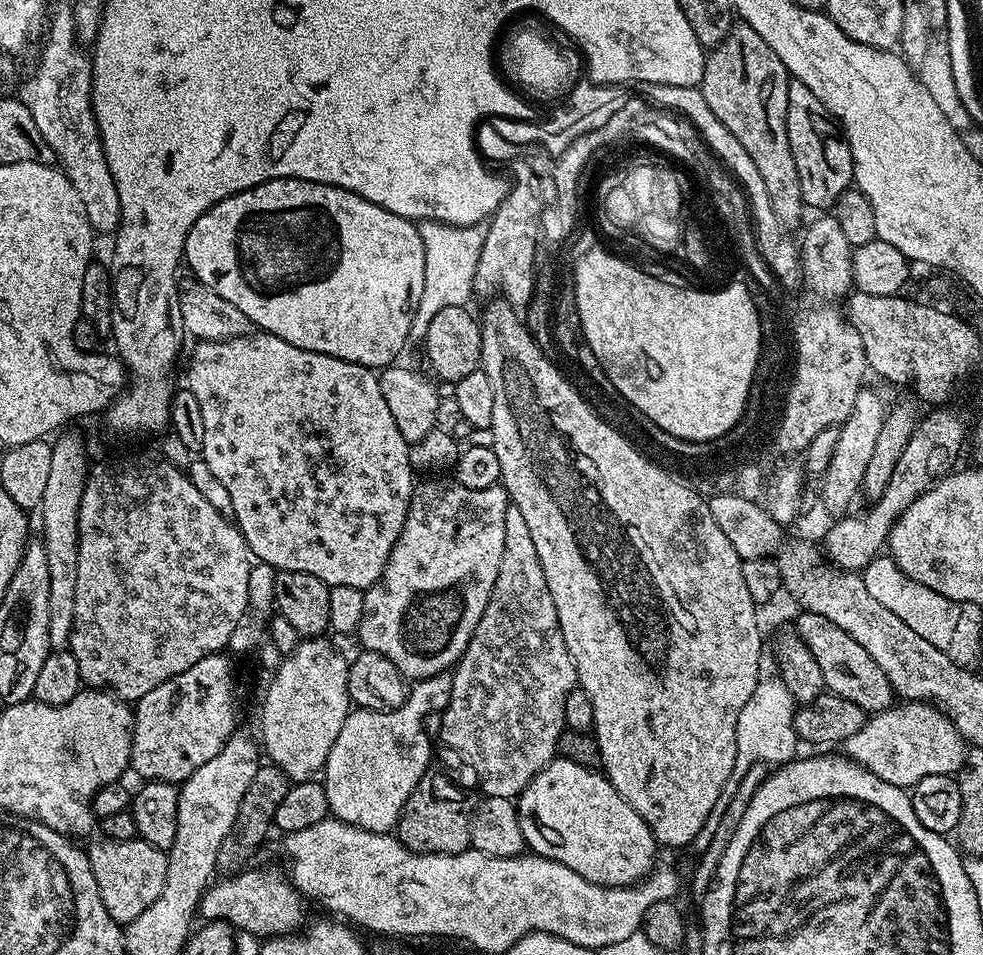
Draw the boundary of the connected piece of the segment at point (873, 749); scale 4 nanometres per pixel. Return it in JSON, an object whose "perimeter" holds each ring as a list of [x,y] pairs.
{"perimeter":[[[900,702],[884,711],[869,715],[864,721],[862,730],[846,738],[842,746],[843,755],[861,764],[868,772],[873,772],[882,778],[882,782],[890,782],[894,786],[911,790],[922,778],[930,778],[930,774],[951,776],[960,770],[964,761],[966,741],[954,726],[954,722],[945,716],[931,702]]]}

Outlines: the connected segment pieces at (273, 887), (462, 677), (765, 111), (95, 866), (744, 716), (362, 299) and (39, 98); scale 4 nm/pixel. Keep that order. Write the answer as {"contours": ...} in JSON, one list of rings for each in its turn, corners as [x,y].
{"contours":[[[[241,870],[209,884],[200,900],[199,915],[204,916],[205,921],[227,920],[233,929],[261,938],[286,936],[289,932],[297,931],[305,923],[306,900],[292,885],[292,881],[281,873],[280,877],[276,872],[248,871]]],[[[509,506],[504,515],[506,518],[506,538],[502,546],[502,566],[498,566],[498,578],[494,582],[494,590],[490,594],[490,602],[486,602],[486,610],[482,610],[482,618],[466,646],[466,650],[456,663],[451,673],[453,689],[450,690],[449,704],[444,708],[440,724],[440,736],[460,756],[465,756],[472,763],[476,776],[480,779],[481,793],[484,796],[519,797],[527,784],[529,784],[541,770],[554,759],[557,759],[556,747],[558,738],[564,731],[564,715],[566,714],[566,694],[577,687],[576,667],[570,658],[570,650],[566,650],[566,638],[562,638],[562,630],[558,626],[558,610],[554,610],[554,598],[550,598],[550,586],[546,586],[546,574],[542,574],[542,562],[538,558],[538,549],[530,538],[530,530],[526,521],[522,519],[522,510]]],[[[736,22],[722,43],[705,55],[704,73],[698,87],[710,110],[714,110],[714,115],[750,153],[750,159],[758,166],[770,193],[774,214],[778,214],[785,229],[792,230],[806,213],[806,205],[802,186],[798,186],[798,166],[794,166],[794,154],[786,130],[789,79],[782,58],[778,58],[778,54],[774,54],[774,50],[770,50],[748,24]]],[[[99,838],[86,851],[90,870],[94,874],[94,882],[98,882],[98,890],[102,898],[102,906],[106,906],[106,914],[114,918],[121,926],[129,924],[146,906],[162,894],[162,886],[166,882],[166,866],[168,857],[161,849],[150,846],[139,838],[134,840],[110,840]]],[[[768,654],[761,655],[758,686],[754,686],[754,694],[750,694],[750,702],[746,702],[746,706],[742,706],[742,714],[738,714],[734,770],[730,778],[726,778],[726,786],[722,786],[722,797],[730,798],[738,795],[744,775],[755,764],[779,766],[788,763],[797,755],[798,737],[792,725],[793,715],[794,701],[790,690],[786,690],[786,682],[782,682],[777,671],[775,659]]],[[[271,180],[270,182],[262,182],[250,190],[242,190],[238,194],[234,194],[230,198],[218,202],[210,210],[206,210],[206,214],[202,214],[202,218],[198,218],[198,222],[194,222],[194,226],[190,226],[190,234],[186,234],[186,242],[184,243],[183,263],[186,265],[186,268],[192,271],[189,273],[191,273],[195,279],[203,282],[206,286],[210,286],[210,290],[214,290],[214,294],[222,294],[222,298],[226,298],[226,302],[238,306],[238,310],[242,310],[242,314],[246,314],[246,318],[250,318],[252,325],[259,329],[259,331],[274,334],[278,338],[282,338],[282,342],[290,342],[290,346],[298,346],[302,350],[310,350],[318,354],[330,354],[334,358],[342,358],[346,362],[361,364],[373,370],[383,370],[389,366],[395,365],[397,363],[396,355],[403,350],[404,343],[409,343],[412,335],[414,314],[418,310],[418,298],[422,298],[422,282],[426,278],[426,254],[422,246],[420,229],[413,221],[406,219],[404,216],[394,214],[382,206],[374,206],[374,202],[370,202],[366,198],[362,198],[350,190],[342,190],[341,188],[330,186],[329,184],[319,184],[318,182],[310,182],[309,180]]],[[[64,2],[55,8],[56,5],[51,9],[52,21],[48,24],[48,37],[45,38],[44,49],[40,52],[40,69],[32,80],[30,107],[34,122],[38,122],[38,130],[42,130],[42,136],[46,138],[46,142],[50,142],[59,167],[74,186],[74,190],[78,190],[78,198],[82,198],[82,206],[86,209],[86,218],[90,218],[93,233],[112,234],[120,227],[120,203],[118,186],[114,186],[114,176],[110,174],[110,166],[106,166],[106,154],[102,150],[102,138],[92,109],[92,58],[76,38],[71,3]]]]}

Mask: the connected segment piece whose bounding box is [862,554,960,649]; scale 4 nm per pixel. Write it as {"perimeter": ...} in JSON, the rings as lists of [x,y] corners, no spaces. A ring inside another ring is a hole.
{"perimeter":[[[881,554],[870,561],[862,569],[862,575],[870,595],[882,602],[886,610],[898,614],[898,618],[902,618],[902,622],[906,622],[910,630],[922,634],[922,638],[926,638],[926,642],[931,642],[933,646],[942,649],[949,646],[960,612],[960,605],[956,601],[938,594],[938,590],[930,590],[930,586],[922,586],[922,582],[914,582],[914,578],[904,574],[887,554]]]}

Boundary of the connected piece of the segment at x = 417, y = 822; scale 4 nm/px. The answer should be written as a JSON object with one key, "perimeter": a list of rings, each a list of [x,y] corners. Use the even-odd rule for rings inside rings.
{"perimeter":[[[432,770],[420,779],[418,786],[414,786],[394,832],[405,846],[415,852],[458,854],[469,851],[471,826],[470,803],[463,790],[450,777]]]}

